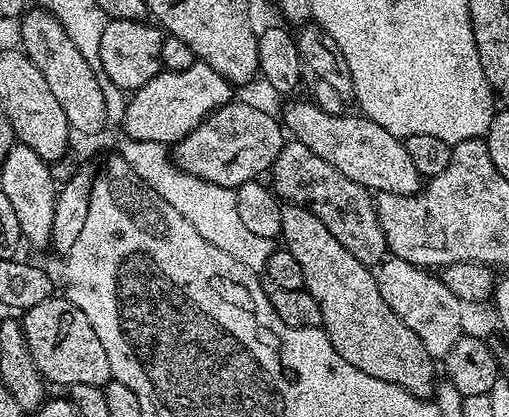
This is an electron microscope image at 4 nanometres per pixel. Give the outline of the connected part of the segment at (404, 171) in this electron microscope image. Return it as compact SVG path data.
M306 100L291 101L283 109L282 124L294 140L305 143L305 147L321 155L329 167L337 167L345 179L361 183L361 187L371 190L372 194L413 195L419 192L419 172L417 167L413 167L413 158L400 138L389 135L385 127L377 127L377 123L365 116L347 117L343 113L329 115L321 111L314 100Z

